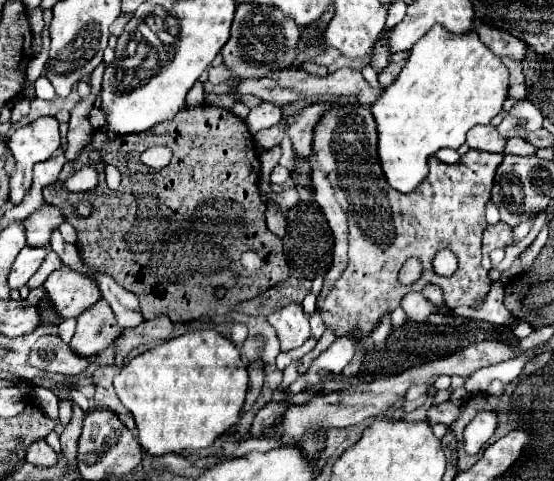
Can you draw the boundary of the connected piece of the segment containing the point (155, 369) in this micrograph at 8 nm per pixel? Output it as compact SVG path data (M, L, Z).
M195 330L135 356L115 376L113 384L123 406L135 416L135 424L139 428L139 444L147 454L191 454L211 446L219 434L227 432L239 420L247 392L247 366L241 360L239 348L229 338L217 330Z

